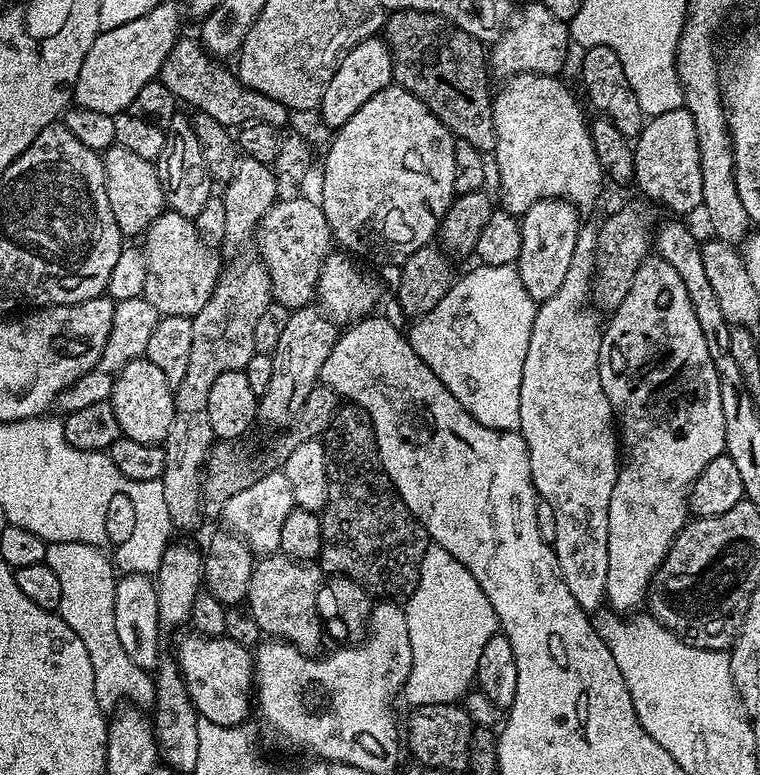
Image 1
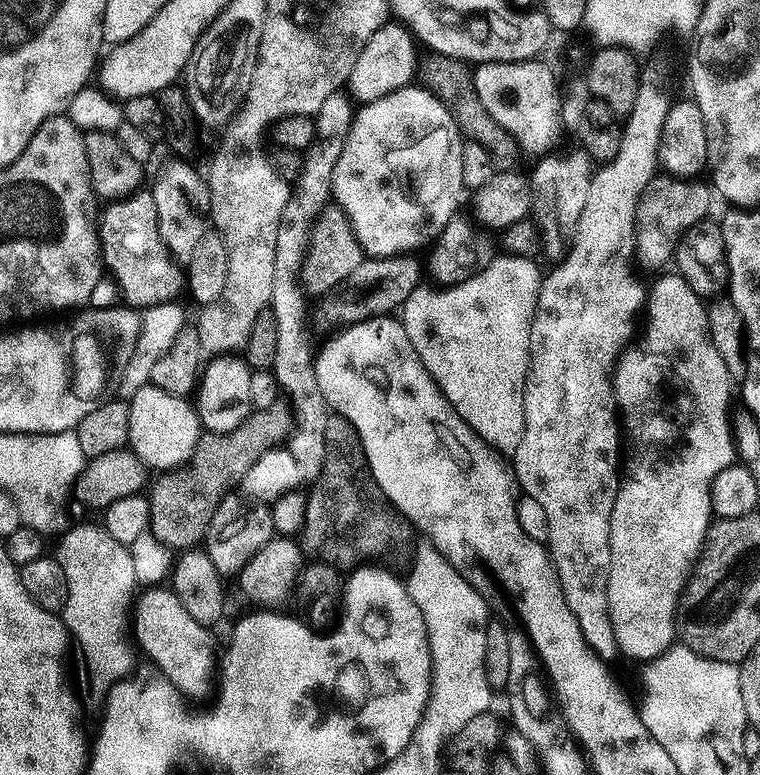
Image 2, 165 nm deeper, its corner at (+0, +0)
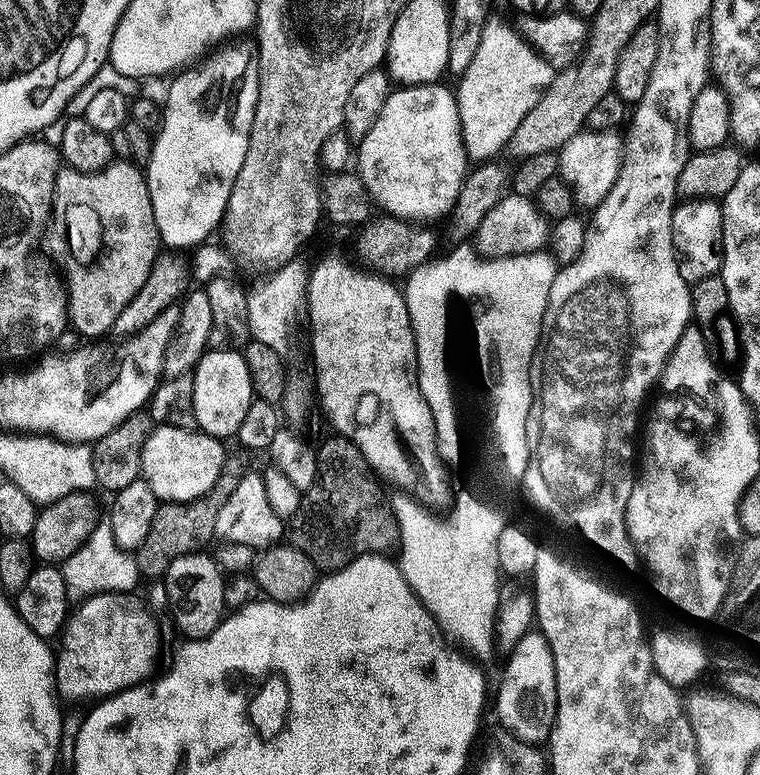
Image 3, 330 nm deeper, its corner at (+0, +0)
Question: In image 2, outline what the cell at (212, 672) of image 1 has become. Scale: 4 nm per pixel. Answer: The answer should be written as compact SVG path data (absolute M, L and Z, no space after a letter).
M160 590L141 591L135 601L130 628L136 631L137 646L152 659L149 661L179 695L193 698L204 696L208 691L211 693L218 672L218 652L216 656L216 644L208 633L211 631L205 625L194 622L190 614L186 614L186 606L182 606L175 592L156 591Z

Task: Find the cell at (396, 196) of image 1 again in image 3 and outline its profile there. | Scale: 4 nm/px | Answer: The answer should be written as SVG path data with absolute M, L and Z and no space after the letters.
M440 82L413 84L389 91L378 118L374 118L374 126L370 126L368 133L358 141L354 152L354 172L364 185L371 203L398 220L432 222L428 220L447 217L456 204L458 190L462 190L470 160L464 151L455 91L442 85Z

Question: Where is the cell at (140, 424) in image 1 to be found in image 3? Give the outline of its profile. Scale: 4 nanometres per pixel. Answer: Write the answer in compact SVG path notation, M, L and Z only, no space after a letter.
M169 424L153 427L142 450L142 478L154 490L157 501L186 504L206 495L216 484L226 463L219 439L191 428L175 428Z

